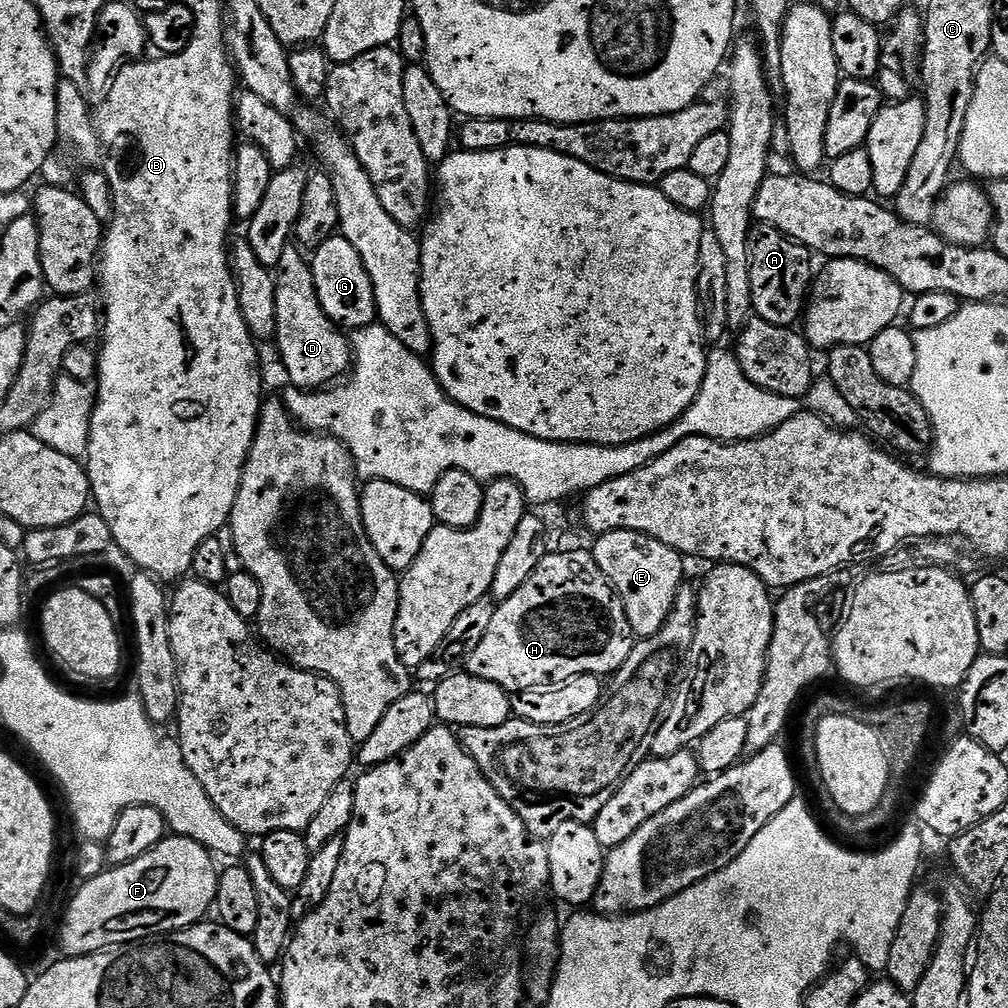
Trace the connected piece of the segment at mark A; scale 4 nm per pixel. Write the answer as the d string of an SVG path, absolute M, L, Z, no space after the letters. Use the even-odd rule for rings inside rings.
M753 223L752 232L748 235L750 250L750 286L752 287L752 311L766 322L777 324L783 328L795 325L801 319L814 283L814 268L812 272L813 253L803 244L792 240L785 232L777 230L773 224Z

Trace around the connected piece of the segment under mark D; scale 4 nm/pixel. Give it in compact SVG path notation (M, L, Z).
M294 243L282 250L278 266L274 270L275 275L275 318L278 350L282 356L282 362L290 378L289 383L300 390L316 390L333 383L338 376L343 377L351 367L352 350L351 341L345 331L339 325L333 323L329 316L322 310L318 301L317 287L314 286L314 278L311 263L301 247Z

